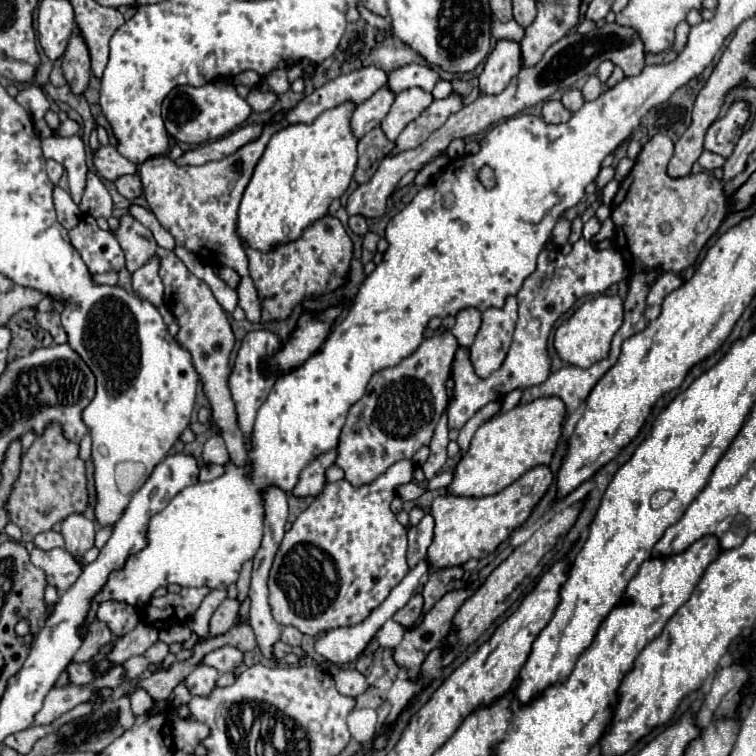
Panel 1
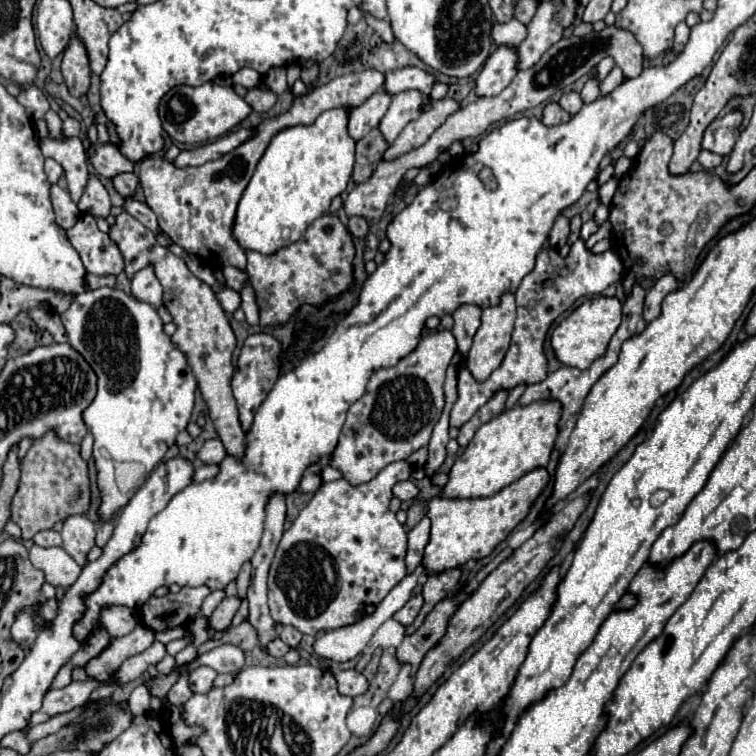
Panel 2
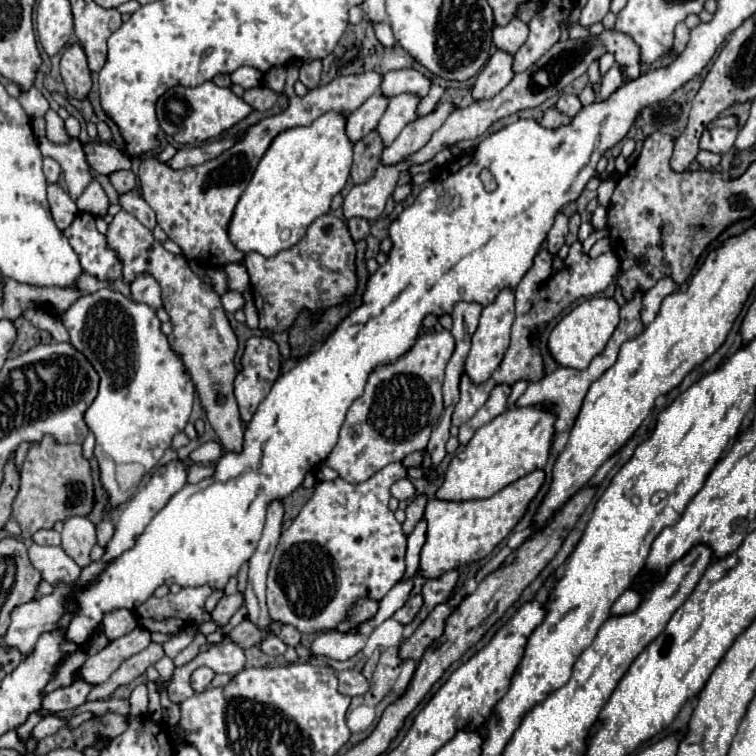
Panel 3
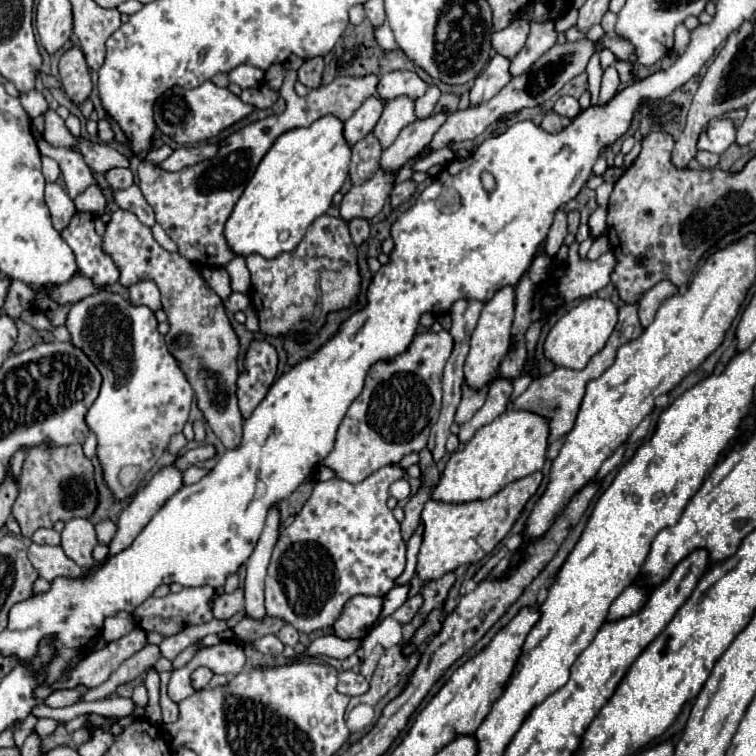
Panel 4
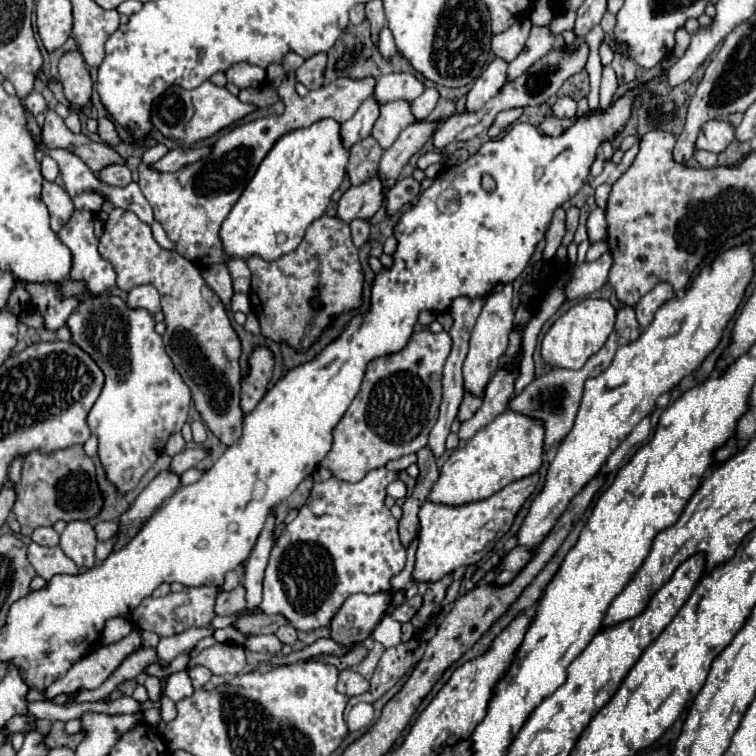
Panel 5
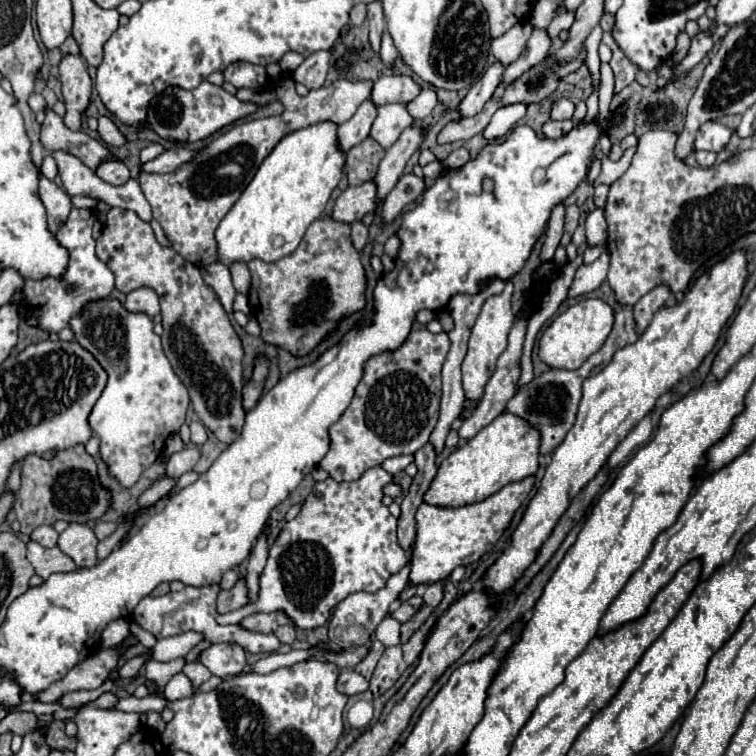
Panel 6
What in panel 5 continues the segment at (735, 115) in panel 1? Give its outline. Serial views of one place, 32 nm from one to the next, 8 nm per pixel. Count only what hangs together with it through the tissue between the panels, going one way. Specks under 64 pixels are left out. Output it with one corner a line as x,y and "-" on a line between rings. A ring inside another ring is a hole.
710,120
702,126
702,130
698,134
698,140
696,140
696,148
720,154
728,148
728,144
732,140
734,140
734,128
732,128
730,122

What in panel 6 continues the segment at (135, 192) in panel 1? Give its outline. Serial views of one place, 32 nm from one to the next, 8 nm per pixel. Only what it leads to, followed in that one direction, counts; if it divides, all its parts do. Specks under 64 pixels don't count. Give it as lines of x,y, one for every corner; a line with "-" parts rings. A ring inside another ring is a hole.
108,160
108,162
104,162
104,164
96,170
96,174
98,174
104,182
114,184
114,186
126,184
126,182
130,180
130,170
128,170
122,162
118,162
118,160

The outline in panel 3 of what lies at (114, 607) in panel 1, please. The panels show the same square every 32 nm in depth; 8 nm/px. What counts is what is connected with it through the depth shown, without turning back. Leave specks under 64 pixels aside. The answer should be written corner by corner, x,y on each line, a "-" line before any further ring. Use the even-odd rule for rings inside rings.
126,608
108,612
108,616
104,616
104,620
102,620
102,628
104,628
108,640
116,640
116,638
132,632
136,626
138,626
138,620
136,620
134,612
126,610

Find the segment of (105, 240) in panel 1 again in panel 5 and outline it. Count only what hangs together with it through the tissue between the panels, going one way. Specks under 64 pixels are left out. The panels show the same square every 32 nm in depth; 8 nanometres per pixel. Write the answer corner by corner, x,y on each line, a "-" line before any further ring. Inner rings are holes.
74,210
68,224
58,232
60,240
72,250
70,278
86,280
90,294
106,294
116,284
116,272
108,260
98,252
98,238
94,236
94,214

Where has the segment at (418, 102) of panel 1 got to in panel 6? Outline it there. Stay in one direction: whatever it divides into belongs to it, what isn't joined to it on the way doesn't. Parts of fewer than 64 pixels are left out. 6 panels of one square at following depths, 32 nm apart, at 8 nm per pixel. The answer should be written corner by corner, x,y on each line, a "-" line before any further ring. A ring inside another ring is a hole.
384,104
378,108
378,118
372,124
370,136
382,146
390,148
404,128
408,128
414,122
410,116
406,104

